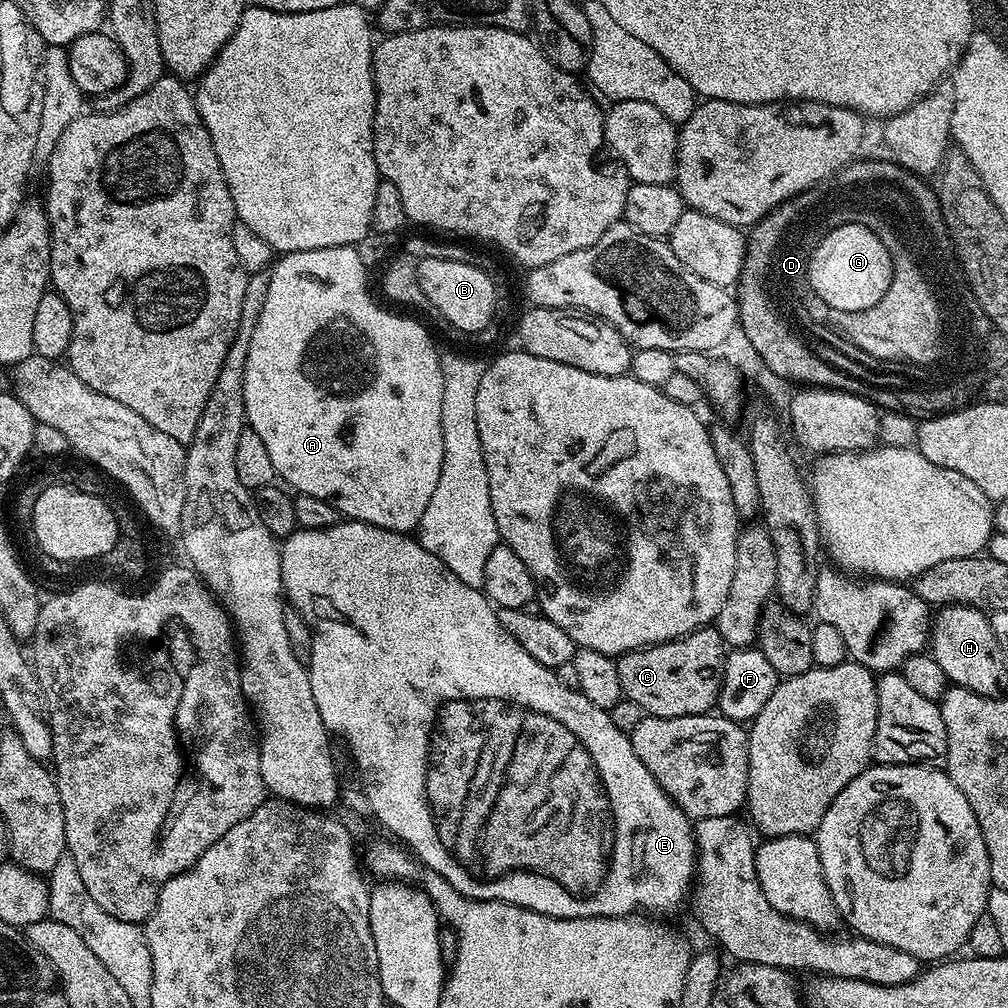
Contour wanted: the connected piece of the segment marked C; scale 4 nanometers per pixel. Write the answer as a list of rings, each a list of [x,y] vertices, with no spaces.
[[[714,626],[694,630],[677,640],[667,640],[664,644],[651,644],[649,648],[637,648],[635,652],[623,652],[615,657],[618,666],[618,682],[622,682],[623,699],[638,702],[645,714],[658,718],[682,718],[683,716],[703,716],[717,707],[720,687],[724,681],[724,657],[726,645],[722,634]]]

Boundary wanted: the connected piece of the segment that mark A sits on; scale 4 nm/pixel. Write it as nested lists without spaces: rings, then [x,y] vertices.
[[[355,247],[289,252],[281,255],[271,265],[270,271],[272,277],[269,293],[263,303],[262,314],[258,318],[246,357],[244,398],[247,427],[254,429],[258,438],[262,438],[266,450],[270,453],[270,462],[274,462],[277,477],[293,493],[322,498],[322,502],[330,502],[330,506],[338,509],[341,517],[350,520],[361,520],[379,528],[405,534],[419,529],[422,514],[426,514],[426,506],[430,506],[430,497],[438,486],[438,474],[442,474],[444,461],[441,353],[436,352],[435,346],[432,345],[431,334],[418,321],[411,320],[408,316],[399,316],[396,312],[387,312],[383,303],[376,304],[375,298],[368,293],[369,269],[362,266],[362,258],[358,258]]]

